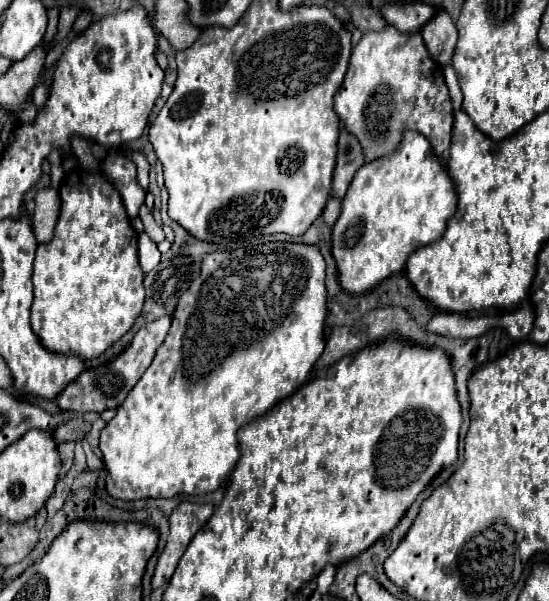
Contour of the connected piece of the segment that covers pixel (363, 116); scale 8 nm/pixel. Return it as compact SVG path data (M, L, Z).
M386 25L382 31L364 33L352 49L344 83L334 97L334 111L348 131L360 139L366 161L390 155L406 129L422 133L438 157L450 147L452 103L442 67L432 61L418 31L400 33Z

